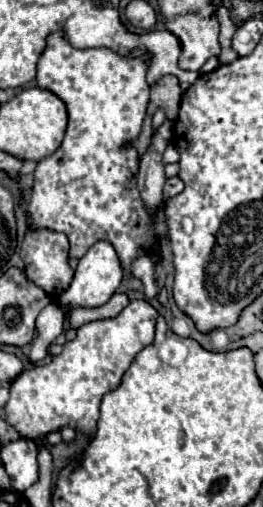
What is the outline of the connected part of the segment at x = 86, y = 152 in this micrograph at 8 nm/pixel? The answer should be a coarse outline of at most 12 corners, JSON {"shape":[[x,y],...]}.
{"shape":[[47,38],[37,86],[67,104],[35,168],[31,228],[97,240],[127,274],[151,226],[137,190],[145,56]]}

